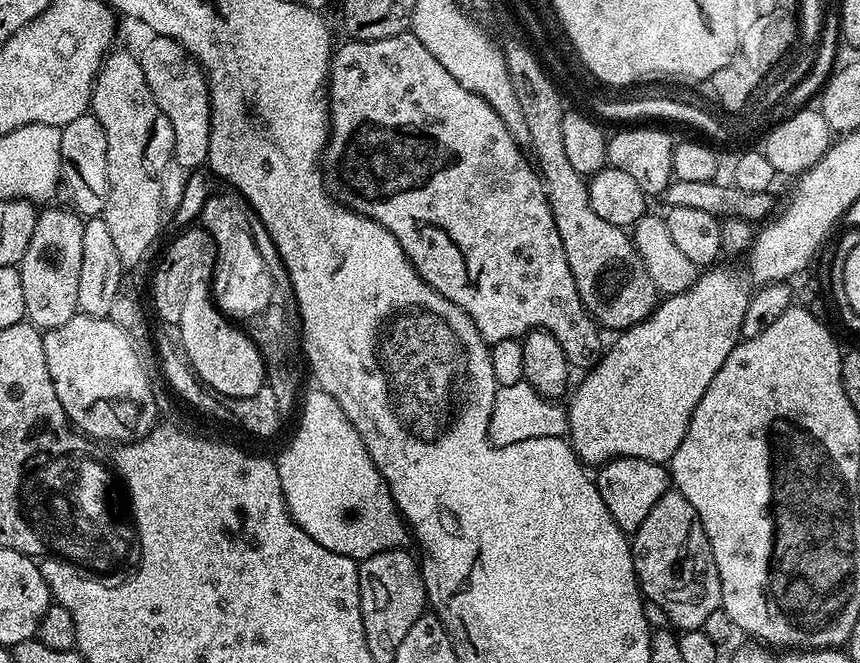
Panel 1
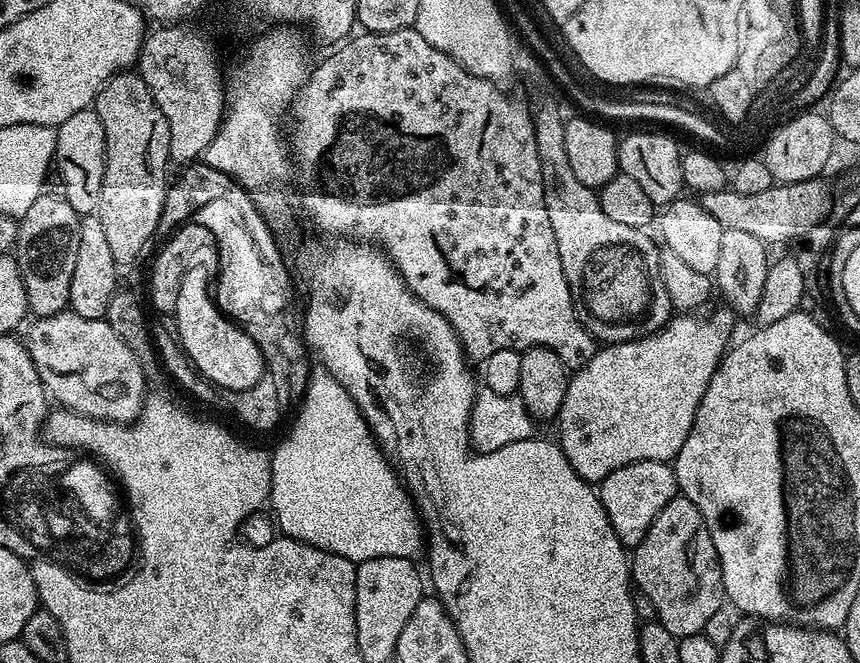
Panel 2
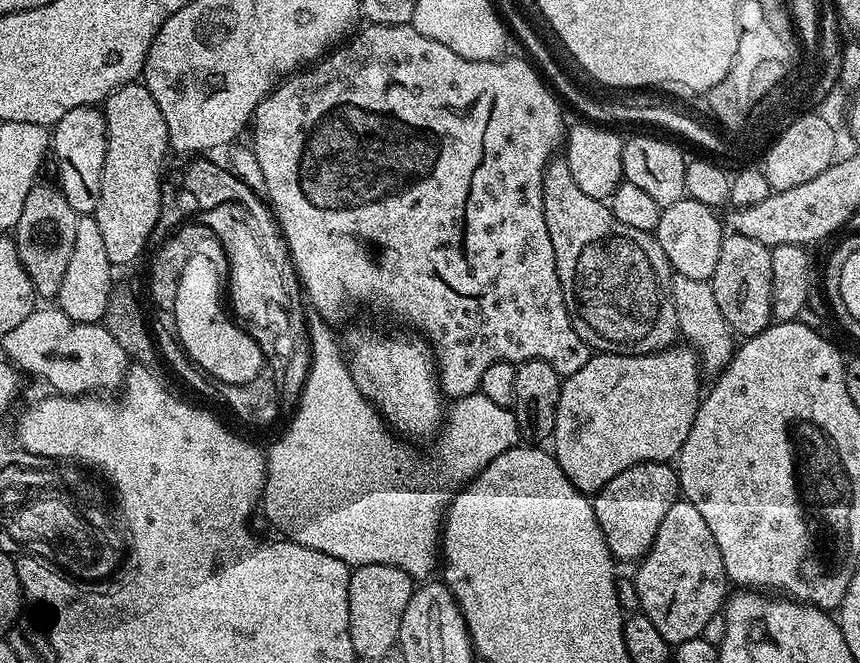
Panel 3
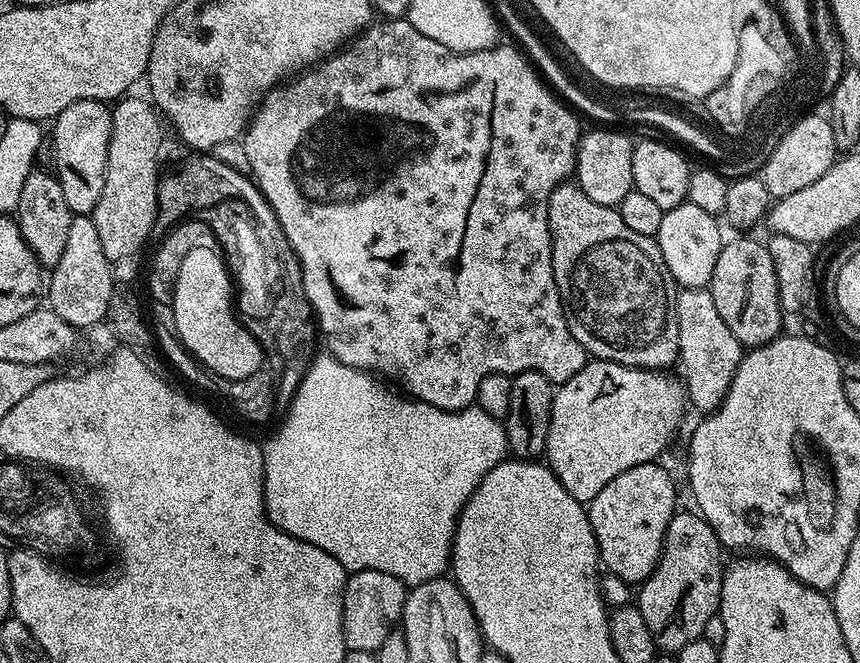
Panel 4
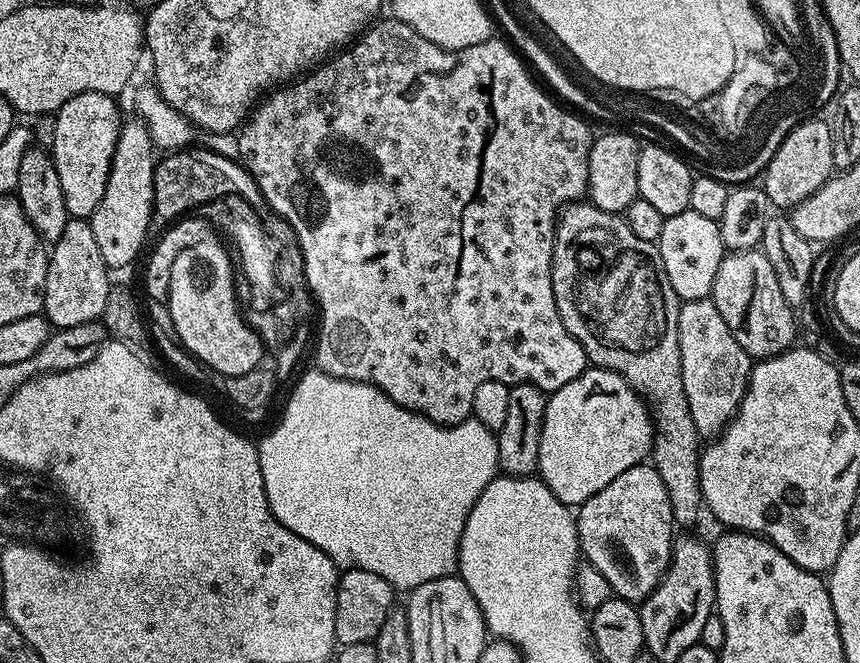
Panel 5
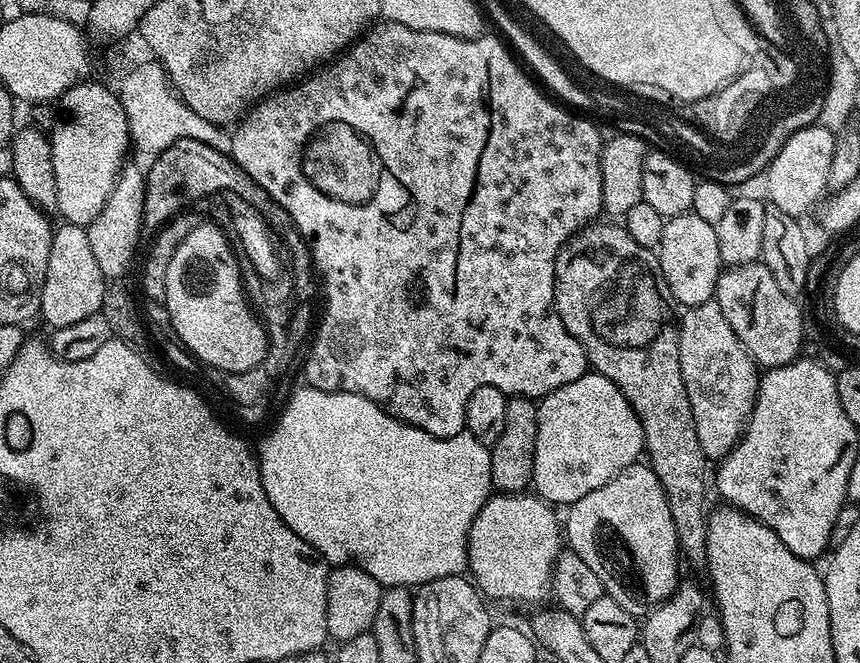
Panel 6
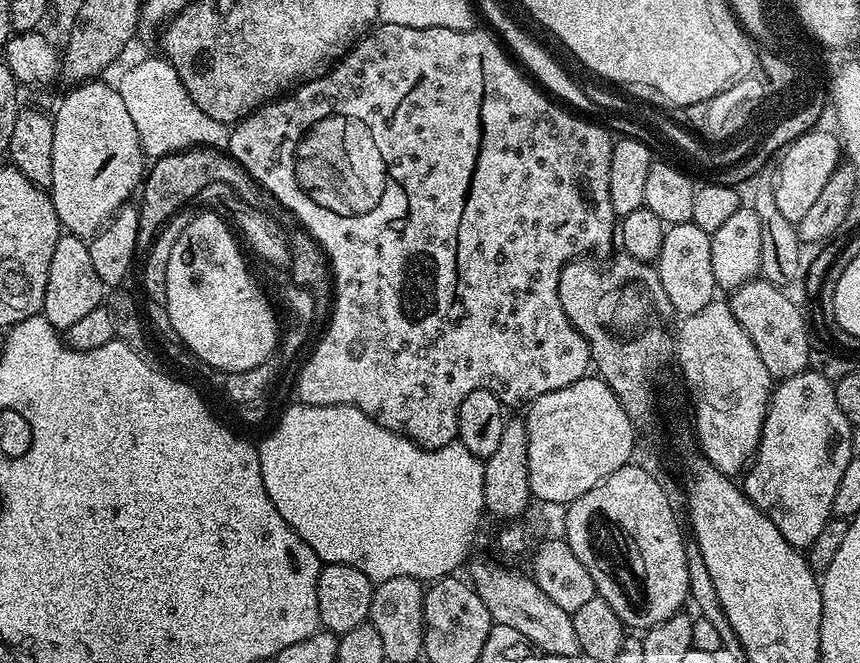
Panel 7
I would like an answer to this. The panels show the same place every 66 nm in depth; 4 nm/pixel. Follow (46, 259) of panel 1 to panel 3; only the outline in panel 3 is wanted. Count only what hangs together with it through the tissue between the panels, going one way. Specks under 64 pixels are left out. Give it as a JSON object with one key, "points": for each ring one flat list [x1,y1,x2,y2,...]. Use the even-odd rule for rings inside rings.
{"points":[[37,184,26,194,21,217,14,229,14,238,24,269,27,270,37,295,43,299,53,299,62,284,71,251,74,250,78,216,79,213,66,202,63,192,53,185,50,187]]}

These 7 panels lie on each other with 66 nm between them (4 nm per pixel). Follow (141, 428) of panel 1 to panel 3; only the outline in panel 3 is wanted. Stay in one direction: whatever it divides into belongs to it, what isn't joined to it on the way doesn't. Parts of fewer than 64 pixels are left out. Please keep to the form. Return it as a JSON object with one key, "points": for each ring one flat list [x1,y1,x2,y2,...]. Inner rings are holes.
{"points":[[37,306,14,330,2,337,3,355,15,364,21,373,29,372,40,380,48,380,53,393,61,396,100,394,103,388,119,389,129,370,128,354,104,328,103,323,74,322,58,306]]}

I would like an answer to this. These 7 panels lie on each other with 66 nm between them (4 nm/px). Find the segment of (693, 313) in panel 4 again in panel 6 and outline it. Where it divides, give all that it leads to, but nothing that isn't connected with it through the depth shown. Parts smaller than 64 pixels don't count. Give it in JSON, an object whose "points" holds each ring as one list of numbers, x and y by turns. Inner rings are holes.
{"points":[[715,299,702,302,698,306,687,309,679,317,680,330,680,365,682,366,682,382,686,386,686,394,690,398,690,410,694,410,694,426,698,430,698,442,702,446,709,461,719,462,724,455,740,440,748,416,756,405,756,391,760,389,761,373,758,365,745,349,743,342,730,330,730,322,722,318,722,310]]}

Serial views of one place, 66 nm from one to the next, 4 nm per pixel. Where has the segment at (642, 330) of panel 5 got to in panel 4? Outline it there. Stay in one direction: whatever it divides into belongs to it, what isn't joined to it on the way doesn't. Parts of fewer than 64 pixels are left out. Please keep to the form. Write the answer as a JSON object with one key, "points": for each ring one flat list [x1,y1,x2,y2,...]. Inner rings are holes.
{"points":[[565,182,559,184,548,199,548,229,552,235,552,269,554,270,554,282,560,291,560,297,564,303,564,317,570,326,570,334,578,338,580,345,584,347,589,357,597,360,609,360,618,362,622,366,631,368,650,368,653,370,668,370,677,363,680,343,678,342,678,318,676,317,676,293,678,285,672,279,670,270,666,270,666,258,662,258,662,250,656,244,653,237,646,234,638,234,622,222,619,211,616,208,598,206,598,202,590,202,586,194,576,187,575,183]]}

